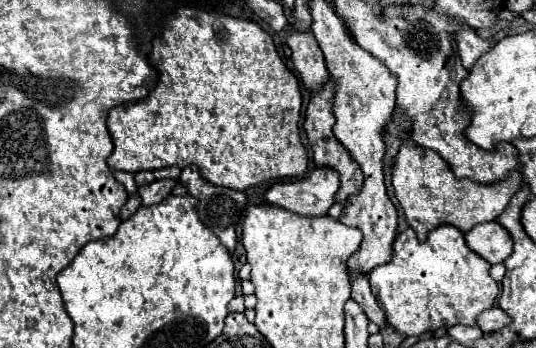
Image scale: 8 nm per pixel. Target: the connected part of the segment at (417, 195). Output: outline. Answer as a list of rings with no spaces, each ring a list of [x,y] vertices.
[[[404,143],[392,163],[392,185],[396,189],[396,199],[404,209],[408,227],[412,227],[416,237],[424,241],[428,231],[440,225],[452,225],[466,233],[478,223],[494,221],[508,207],[510,197],[520,189],[520,175],[512,173],[510,179],[492,185],[478,185],[468,179],[460,181],[436,151]]]

